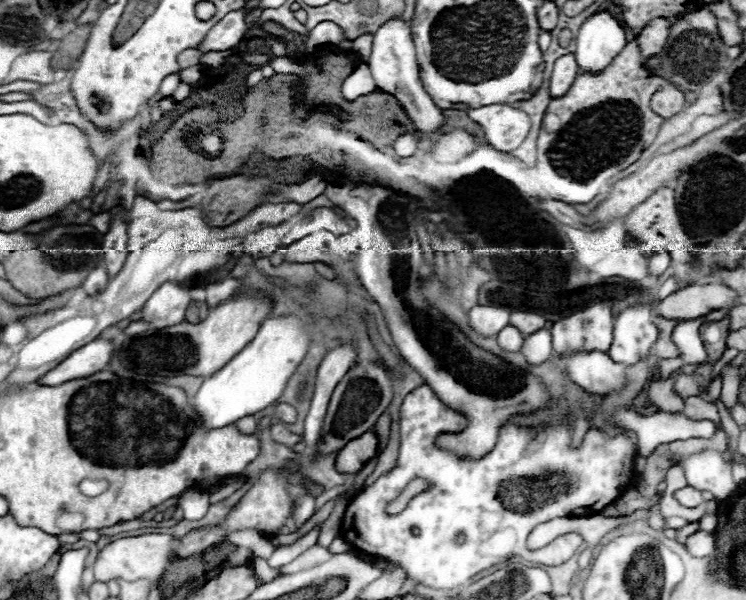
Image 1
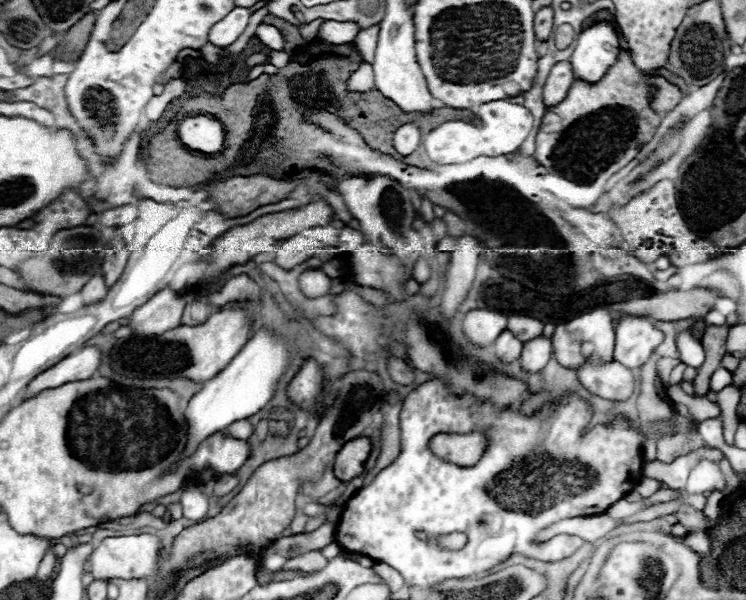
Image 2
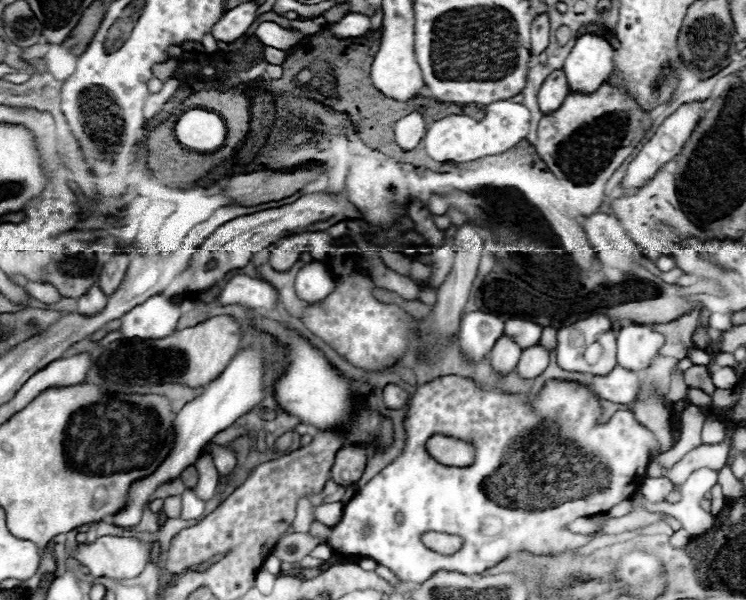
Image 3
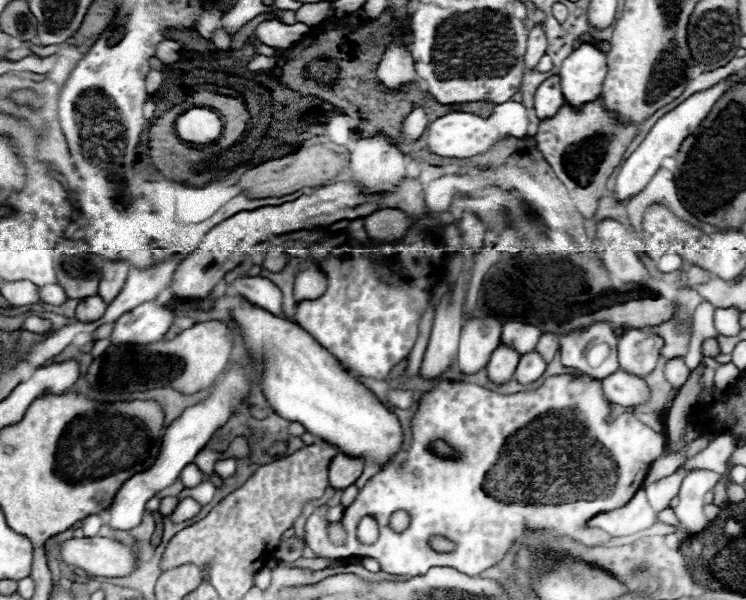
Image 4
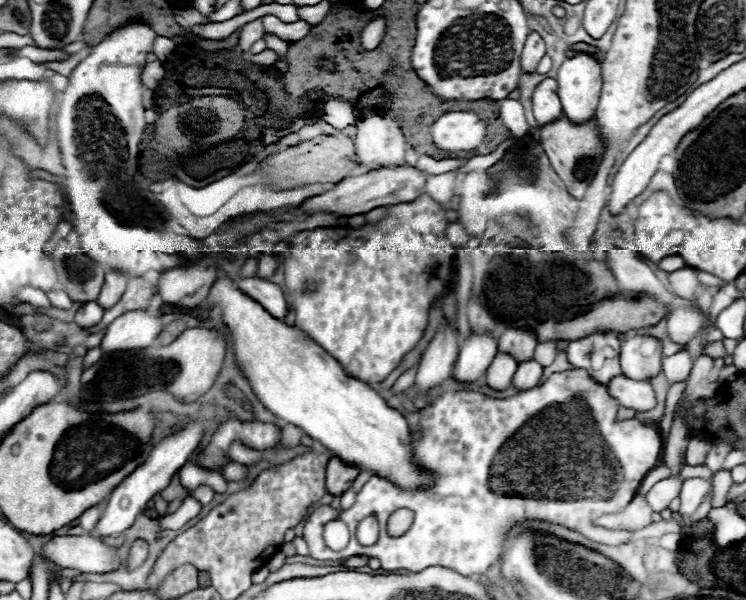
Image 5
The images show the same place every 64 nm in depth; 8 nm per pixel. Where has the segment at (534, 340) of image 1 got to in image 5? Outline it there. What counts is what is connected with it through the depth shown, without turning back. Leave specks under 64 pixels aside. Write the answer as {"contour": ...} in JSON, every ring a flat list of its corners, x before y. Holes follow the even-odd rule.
{"contour":[[530,360,530,362,522,362,512,378,512,386,518,390,518,392,524,392,524,390,530,390,530,388,536,388,540,384,540,378,542,378,542,366,536,362,536,360]]}

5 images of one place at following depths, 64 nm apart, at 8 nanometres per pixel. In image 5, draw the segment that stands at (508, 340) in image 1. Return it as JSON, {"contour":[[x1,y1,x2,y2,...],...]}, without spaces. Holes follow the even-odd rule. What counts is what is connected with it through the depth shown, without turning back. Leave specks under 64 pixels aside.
{"contour":[[496,354,494,362,486,370,486,384,494,390,506,390,512,384,512,376,514,376,516,368,518,368,518,364,514,362,514,358,510,358,506,354]]}

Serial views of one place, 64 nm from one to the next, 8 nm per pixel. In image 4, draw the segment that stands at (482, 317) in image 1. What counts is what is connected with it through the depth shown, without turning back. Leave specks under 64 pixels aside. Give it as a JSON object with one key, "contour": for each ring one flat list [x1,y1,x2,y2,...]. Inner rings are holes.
{"contour":[[470,318,464,324,458,344,458,368,462,374,476,374,486,368,492,352,500,344,500,332,502,326,494,318]]}

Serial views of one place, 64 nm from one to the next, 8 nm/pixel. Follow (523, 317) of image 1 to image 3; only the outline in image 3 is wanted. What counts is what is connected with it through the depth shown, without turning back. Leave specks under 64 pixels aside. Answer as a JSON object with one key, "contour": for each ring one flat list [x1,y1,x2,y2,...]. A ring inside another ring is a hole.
{"contour":[[510,318,510,320,504,322,504,334,508,338,512,338,522,350,526,350,526,348,538,344,540,334,542,334,542,326,538,326,534,322]]}

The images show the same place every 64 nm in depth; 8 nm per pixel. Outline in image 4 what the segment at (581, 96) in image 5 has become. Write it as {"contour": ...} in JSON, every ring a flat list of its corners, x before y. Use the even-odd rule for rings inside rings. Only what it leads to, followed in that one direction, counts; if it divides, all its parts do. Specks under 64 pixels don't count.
{"contour":[[594,44,578,46,564,62,558,72,562,96,566,104,580,110,584,104,594,102,606,78,606,54,594,48]]}

